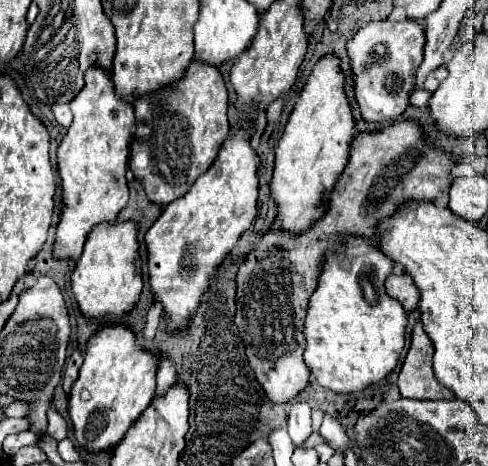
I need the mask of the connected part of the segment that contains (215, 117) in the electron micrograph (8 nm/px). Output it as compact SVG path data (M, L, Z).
M198 60L188 66L186 76L174 88L158 90L134 102L136 132L130 144L130 170L144 186L150 202L166 206L182 198L196 178L212 166L230 132L226 110L228 92L218 68Z

